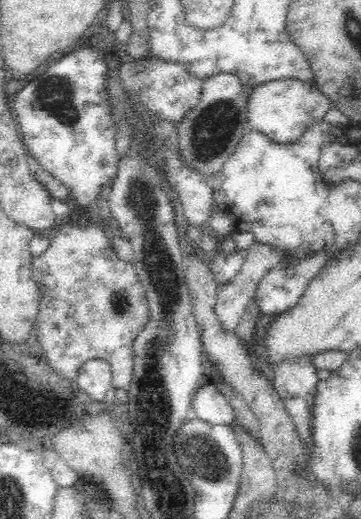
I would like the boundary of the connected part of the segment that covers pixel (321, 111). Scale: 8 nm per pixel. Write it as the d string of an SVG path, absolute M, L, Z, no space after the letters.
M294 79L268 80L250 87L246 92L246 120L249 128L256 129L272 140L288 141L300 136L308 124L323 118L332 106L332 100L320 91L310 90Z

